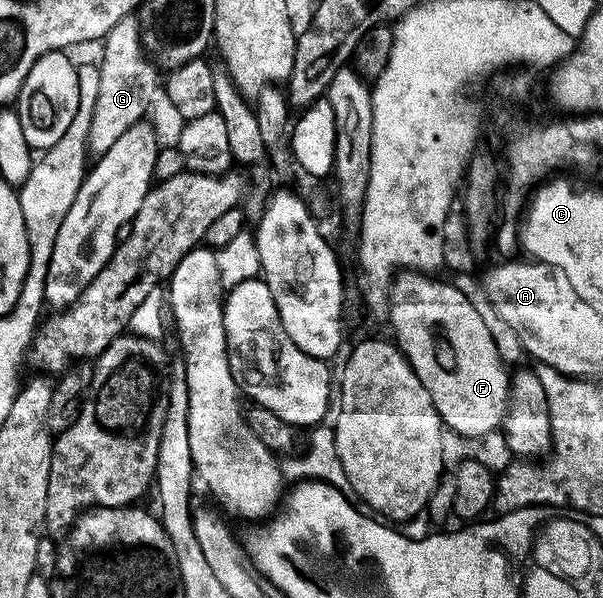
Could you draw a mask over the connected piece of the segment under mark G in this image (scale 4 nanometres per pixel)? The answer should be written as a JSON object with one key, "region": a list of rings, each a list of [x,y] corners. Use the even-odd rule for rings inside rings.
{"region":[[[134,16],[124,17],[107,32],[102,42],[103,61],[98,62],[99,86],[97,87],[97,103],[93,103],[93,119],[89,123],[88,150],[92,154],[101,155],[129,131],[129,127],[140,124],[147,113],[147,104],[155,92],[160,92],[160,70],[154,64],[143,61],[141,44],[141,26]]]}

